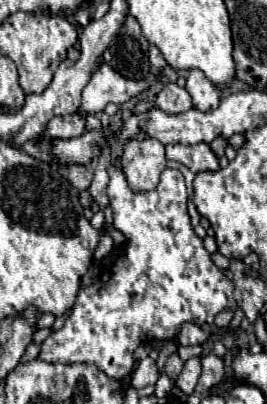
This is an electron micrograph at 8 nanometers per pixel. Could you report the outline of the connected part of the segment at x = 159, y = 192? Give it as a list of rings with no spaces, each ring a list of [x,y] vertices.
[[[114,163],[108,165],[108,175],[108,197],[114,213],[114,227],[124,233],[126,245],[110,271],[104,271],[96,283],[84,287],[78,293],[72,315],[66,319],[62,329],[52,331],[52,335],[40,345],[40,359],[52,363],[96,363],[98,369],[102,369],[108,377],[124,379],[132,373],[132,353],[140,343],[172,339],[184,321],[212,325],[214,317],[228,309],[228,295],[234,293],[234,283],[226,279],[212,263],[210,253],[202,245],[202,239],[196,237],[190,225],[186,211],[188,195],[180,171],[166,169],[158,187],[146,193],[134,193],[124,173]]]

